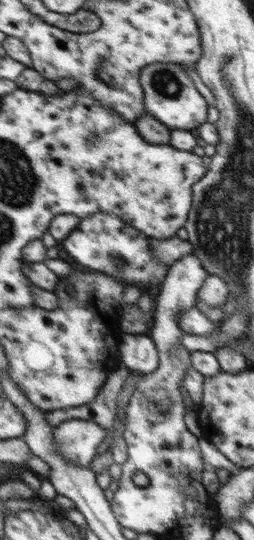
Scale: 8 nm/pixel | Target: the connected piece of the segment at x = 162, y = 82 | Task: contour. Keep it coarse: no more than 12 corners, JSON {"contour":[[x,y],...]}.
{"contour":[[179,62],[139,73],[145,111],[169,129],[206,122],[206,98]]}

